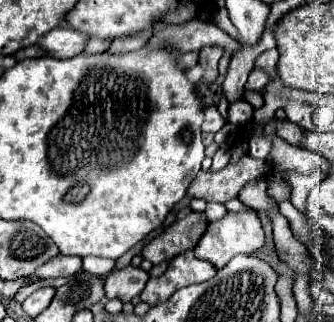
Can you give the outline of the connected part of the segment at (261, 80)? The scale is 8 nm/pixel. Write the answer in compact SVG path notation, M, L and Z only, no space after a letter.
M254 67L254 71L252 71L250 77L248 77L246 87L248 87L248 89L254 89L254 91L260 91L268 81L270 81L270 75L268 75L264 69Z

